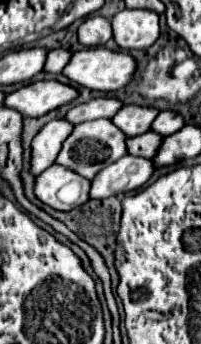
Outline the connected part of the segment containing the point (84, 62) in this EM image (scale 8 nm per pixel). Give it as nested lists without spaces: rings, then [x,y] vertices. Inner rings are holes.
[[[90,47],[76,51],[62,73],[88,89],[118,91],[134,81],[136,67],[136,59],[126,51]]]

